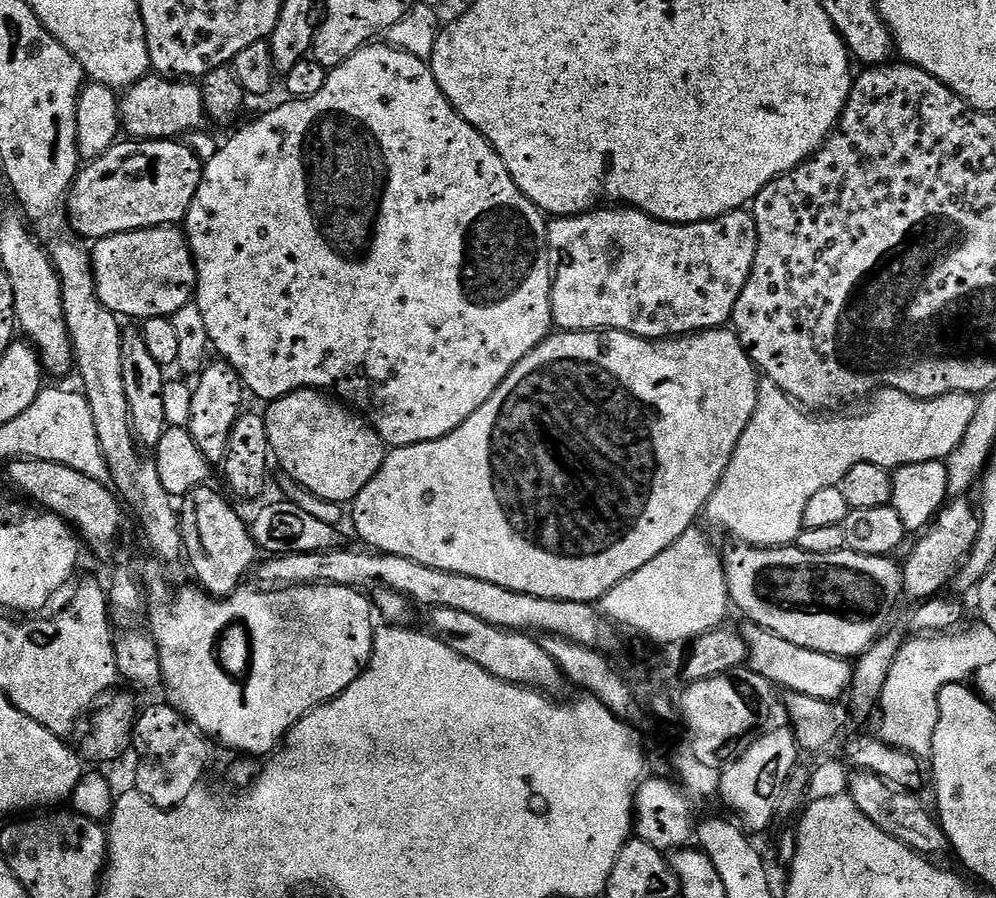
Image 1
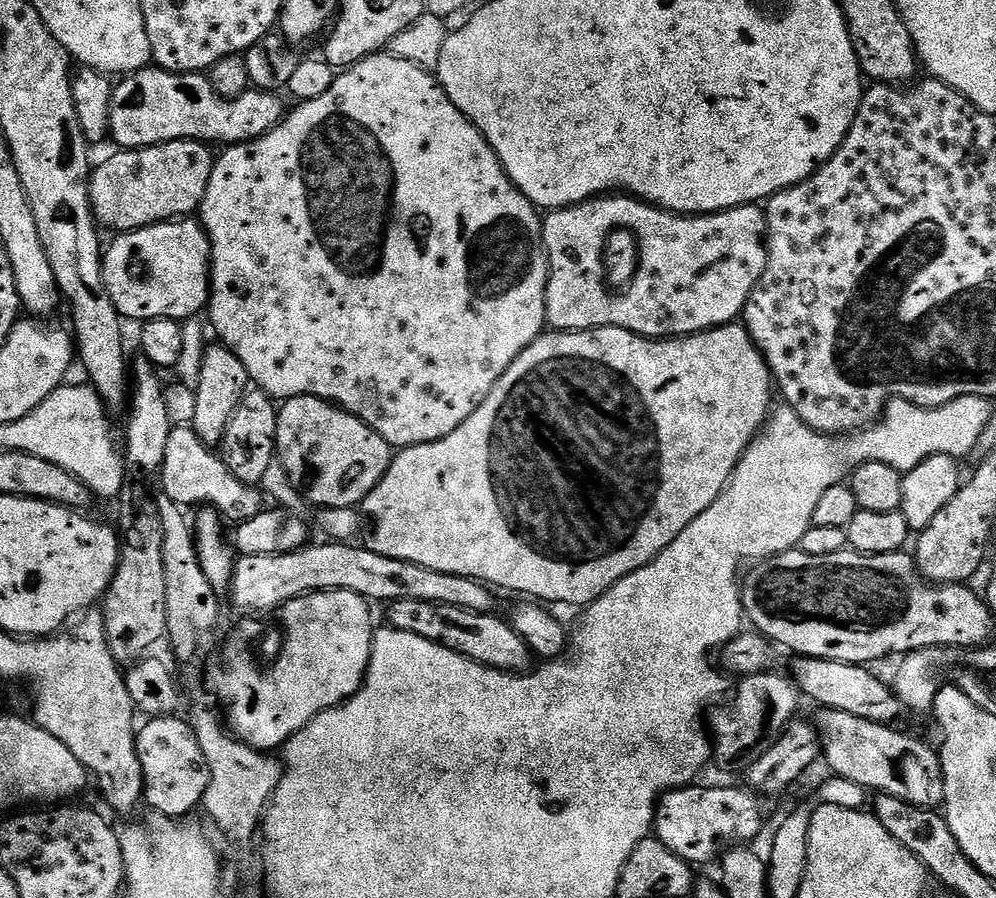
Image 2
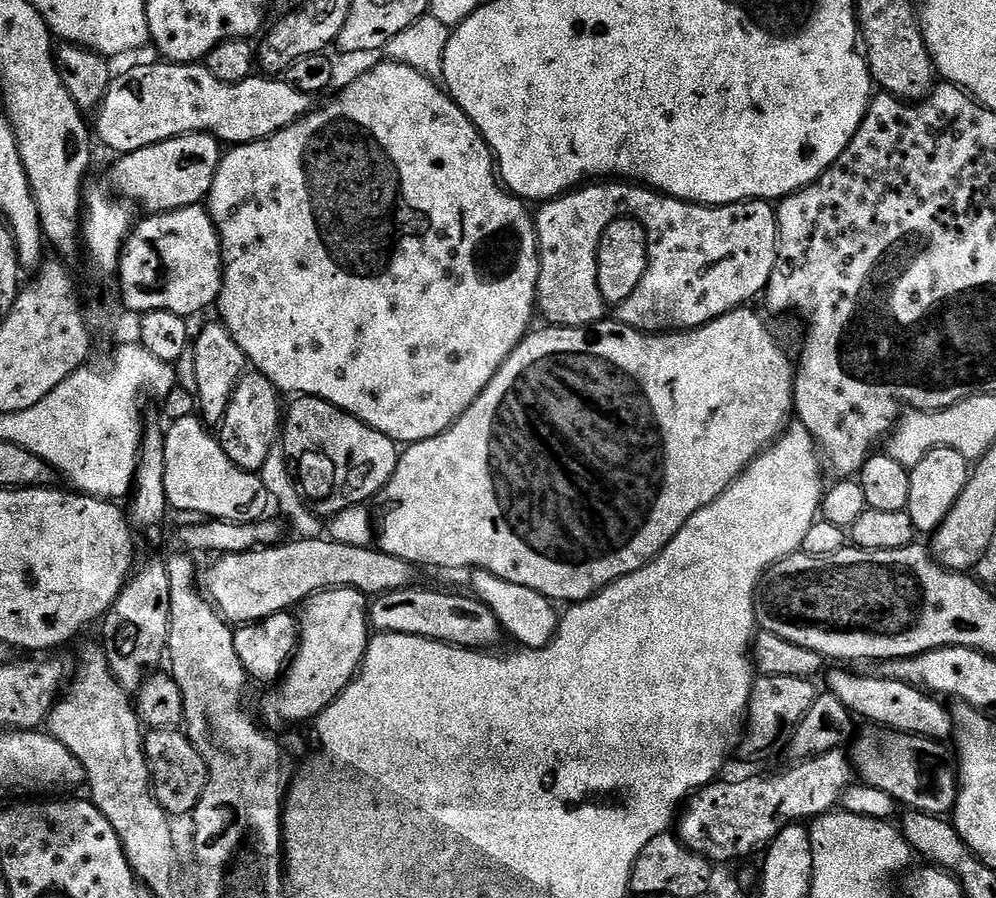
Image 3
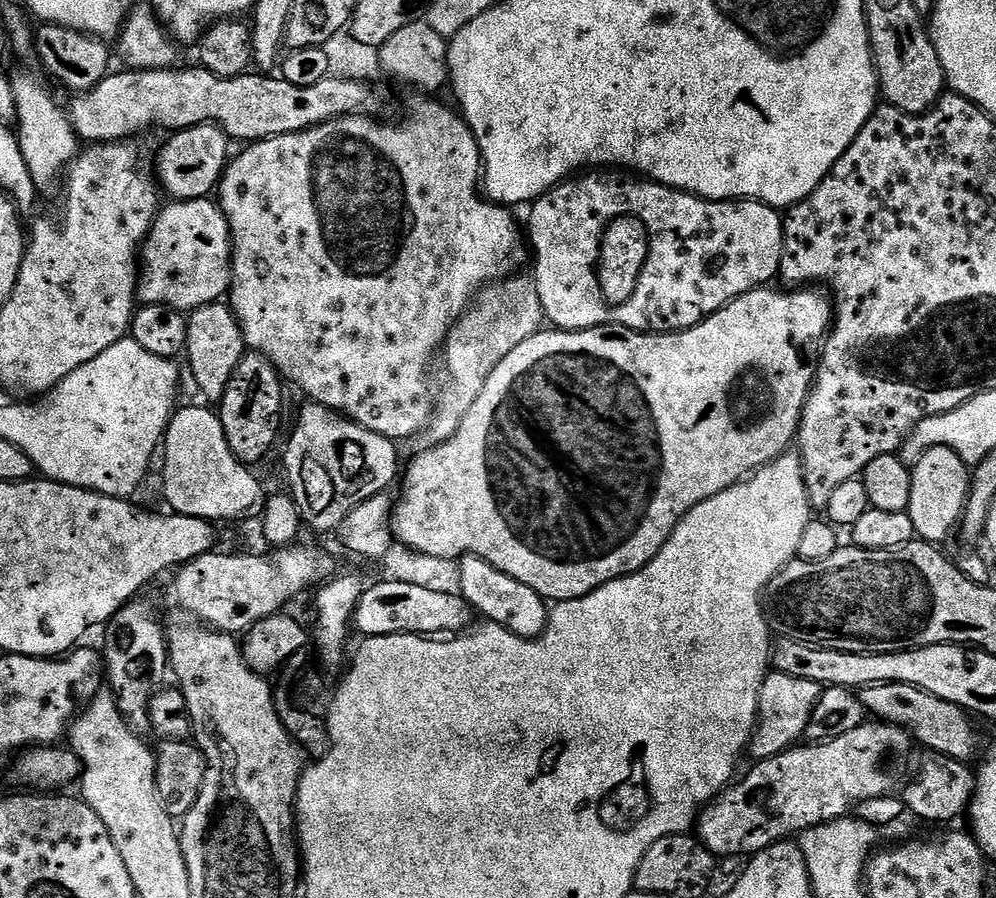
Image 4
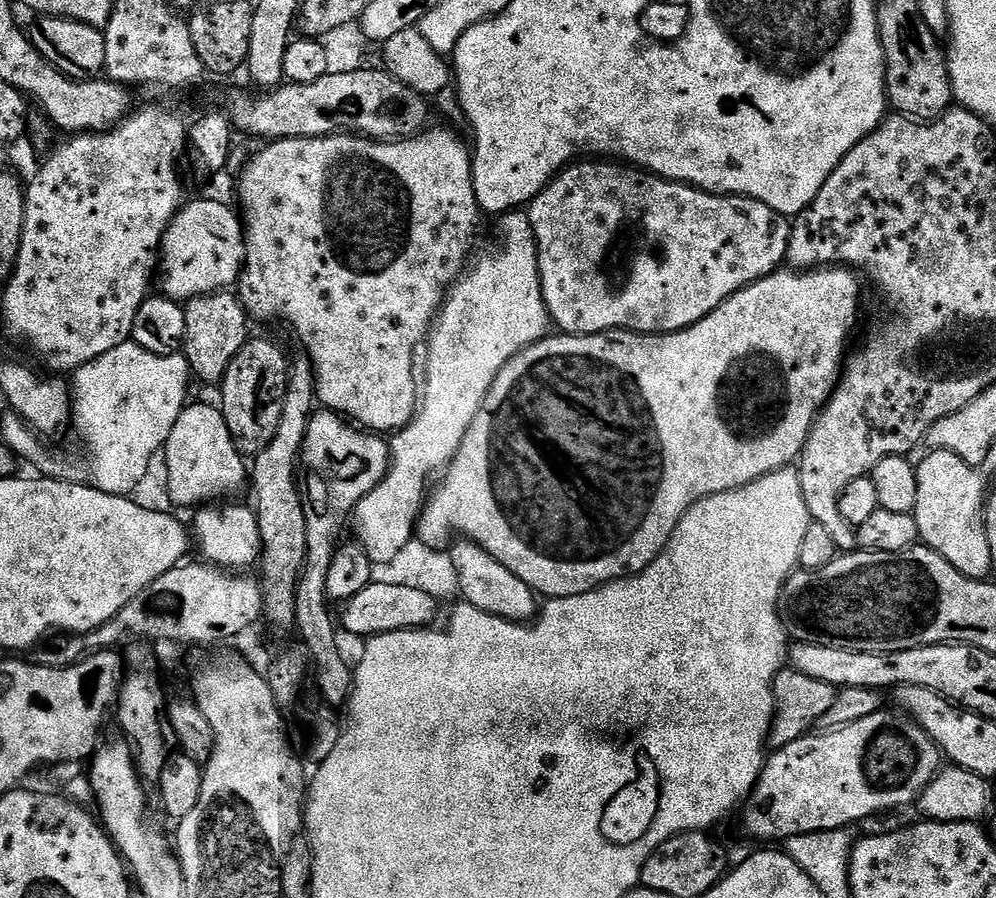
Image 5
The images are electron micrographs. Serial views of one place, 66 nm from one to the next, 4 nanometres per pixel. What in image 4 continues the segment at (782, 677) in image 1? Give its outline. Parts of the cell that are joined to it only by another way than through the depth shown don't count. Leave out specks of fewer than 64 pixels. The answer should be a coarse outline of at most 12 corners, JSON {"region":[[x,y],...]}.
{"region":[[909,684],[859,689],[877,721],[928,752],[965,762],[973,717]]}

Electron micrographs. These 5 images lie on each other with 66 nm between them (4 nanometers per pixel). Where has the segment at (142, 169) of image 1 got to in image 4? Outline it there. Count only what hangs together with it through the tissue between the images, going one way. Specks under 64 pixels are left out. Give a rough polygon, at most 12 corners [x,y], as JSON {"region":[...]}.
{"region":[[218,124],[173,131],[154,176],[173,201],[209,197],[228,167]]}

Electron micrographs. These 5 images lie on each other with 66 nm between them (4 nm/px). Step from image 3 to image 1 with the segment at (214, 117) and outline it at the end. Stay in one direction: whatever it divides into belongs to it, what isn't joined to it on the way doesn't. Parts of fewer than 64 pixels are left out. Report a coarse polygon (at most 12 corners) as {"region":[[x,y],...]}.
{"region":[[155,74],[120,96],[139,141],[206,124],[201,85]]}

